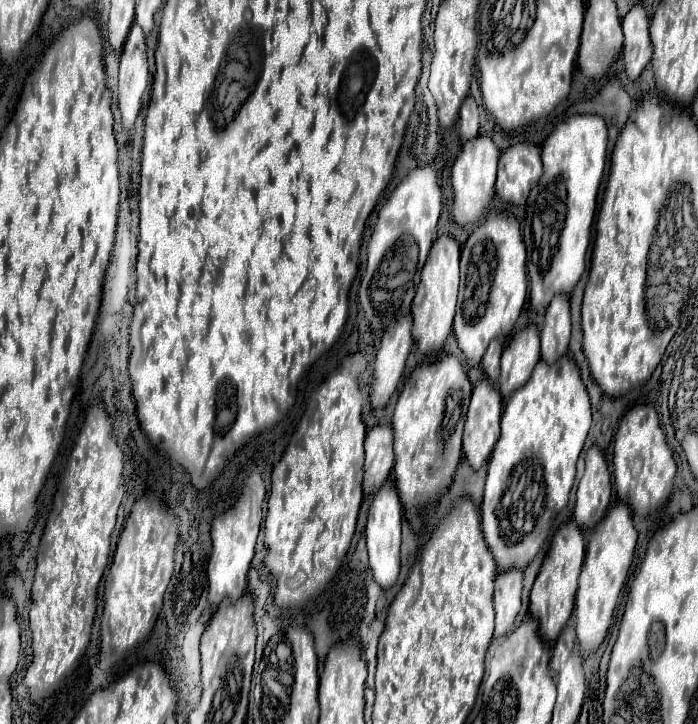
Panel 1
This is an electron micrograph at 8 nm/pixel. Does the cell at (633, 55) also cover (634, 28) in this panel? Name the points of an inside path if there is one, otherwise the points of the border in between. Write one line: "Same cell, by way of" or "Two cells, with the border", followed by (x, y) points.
Same cell, by way of (634, 41)

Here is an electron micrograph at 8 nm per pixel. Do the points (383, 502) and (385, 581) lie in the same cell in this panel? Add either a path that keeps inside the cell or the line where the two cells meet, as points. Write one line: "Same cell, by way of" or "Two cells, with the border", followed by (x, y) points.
Same cell, by way of (376, 531), (385, 564)

